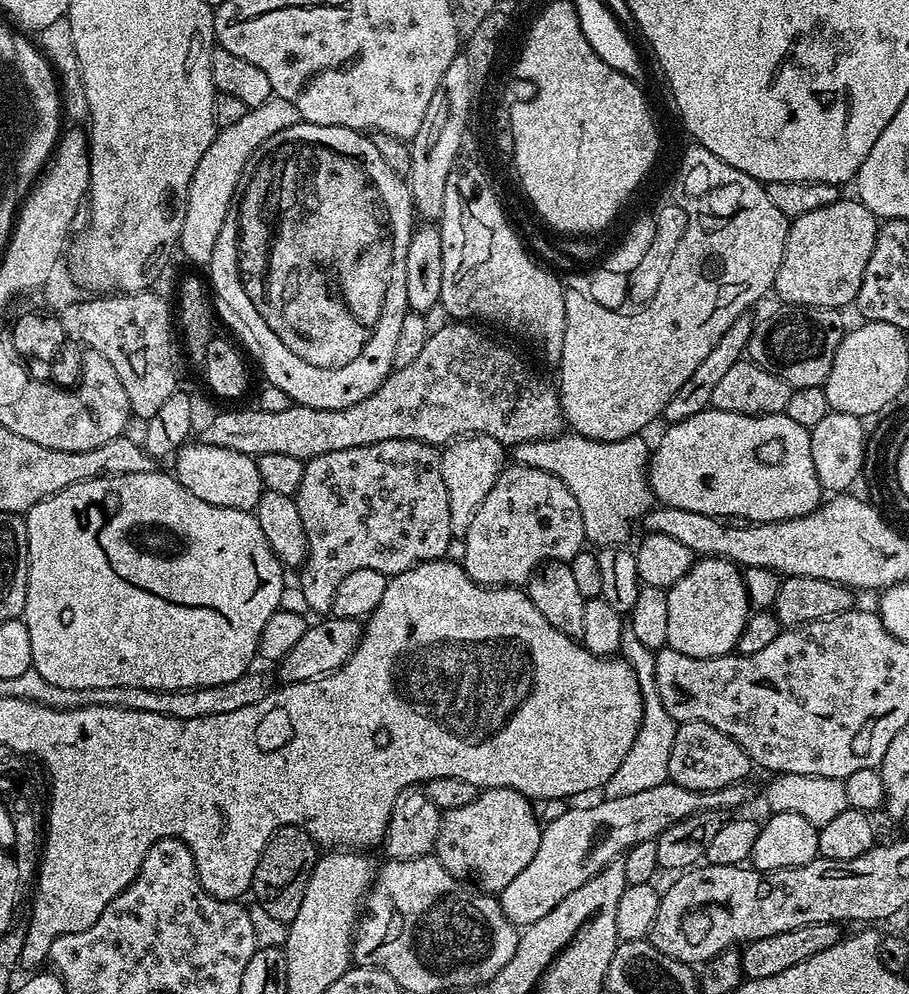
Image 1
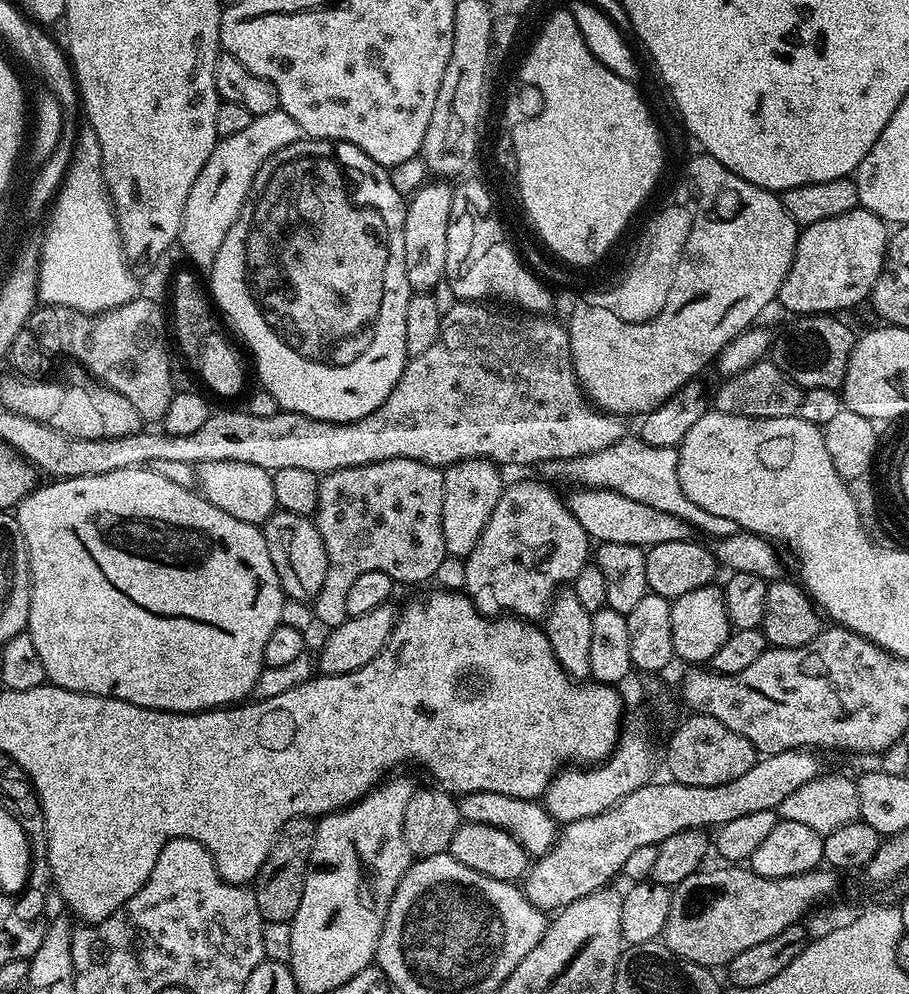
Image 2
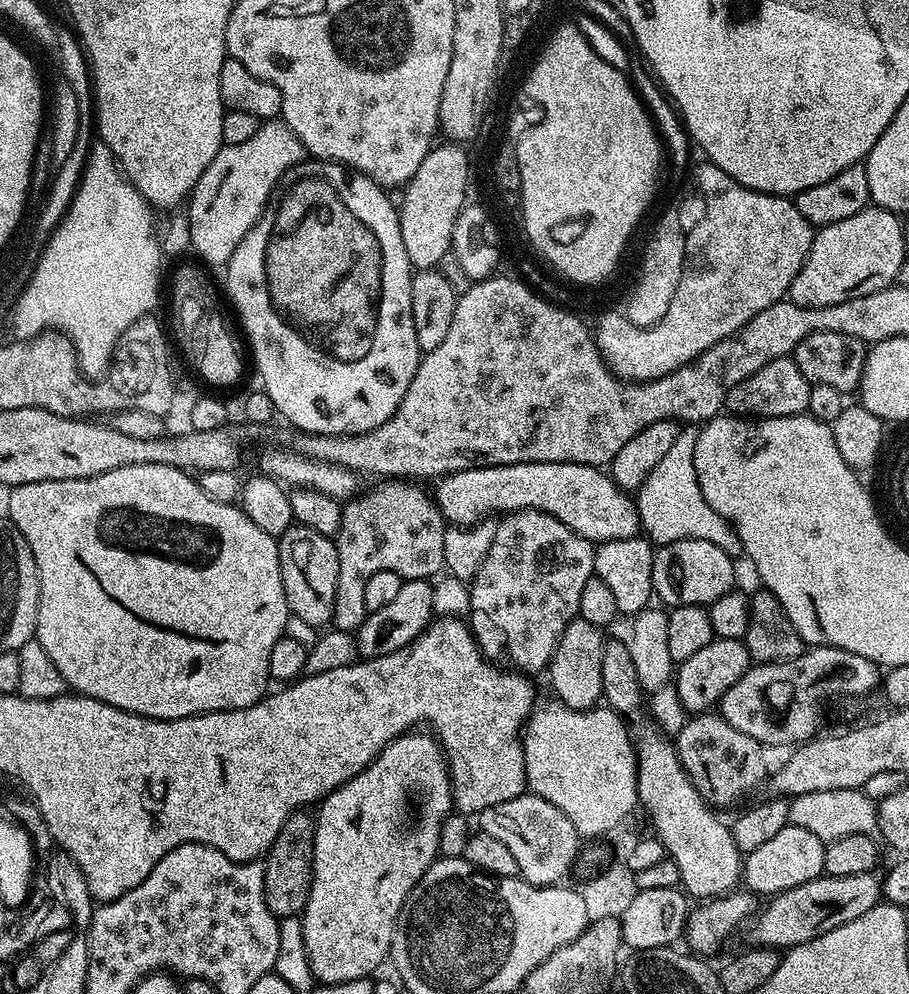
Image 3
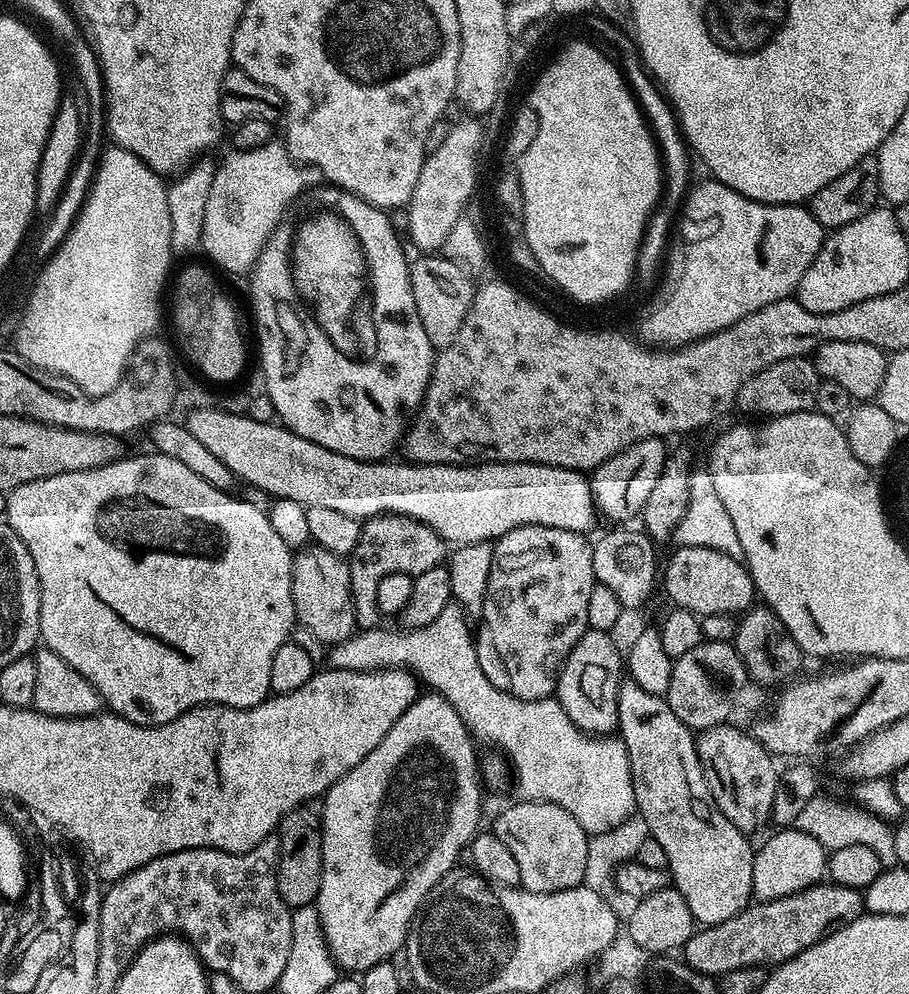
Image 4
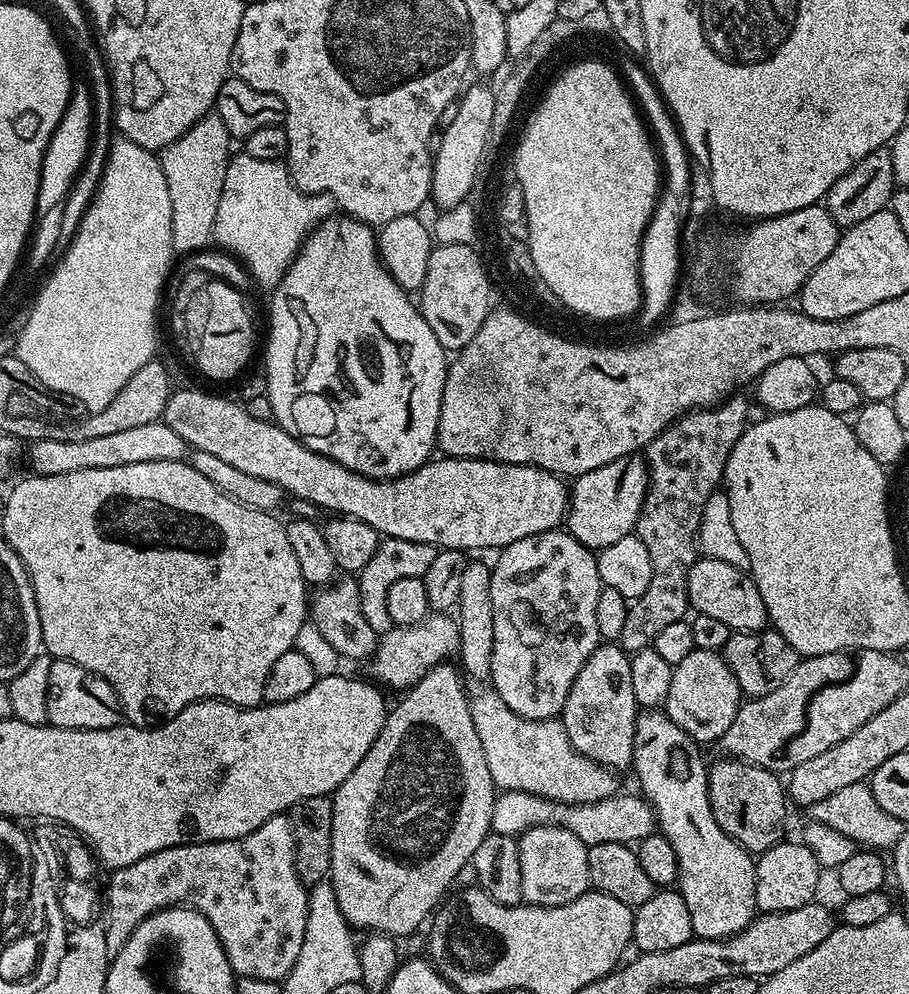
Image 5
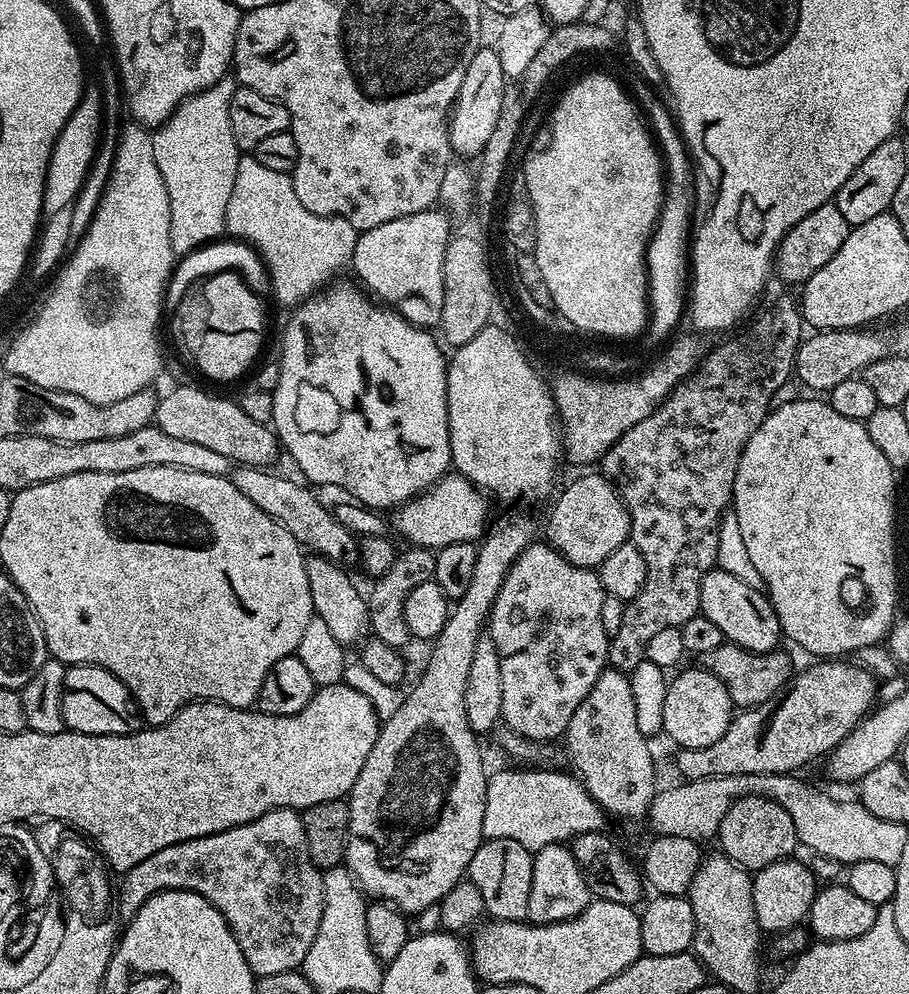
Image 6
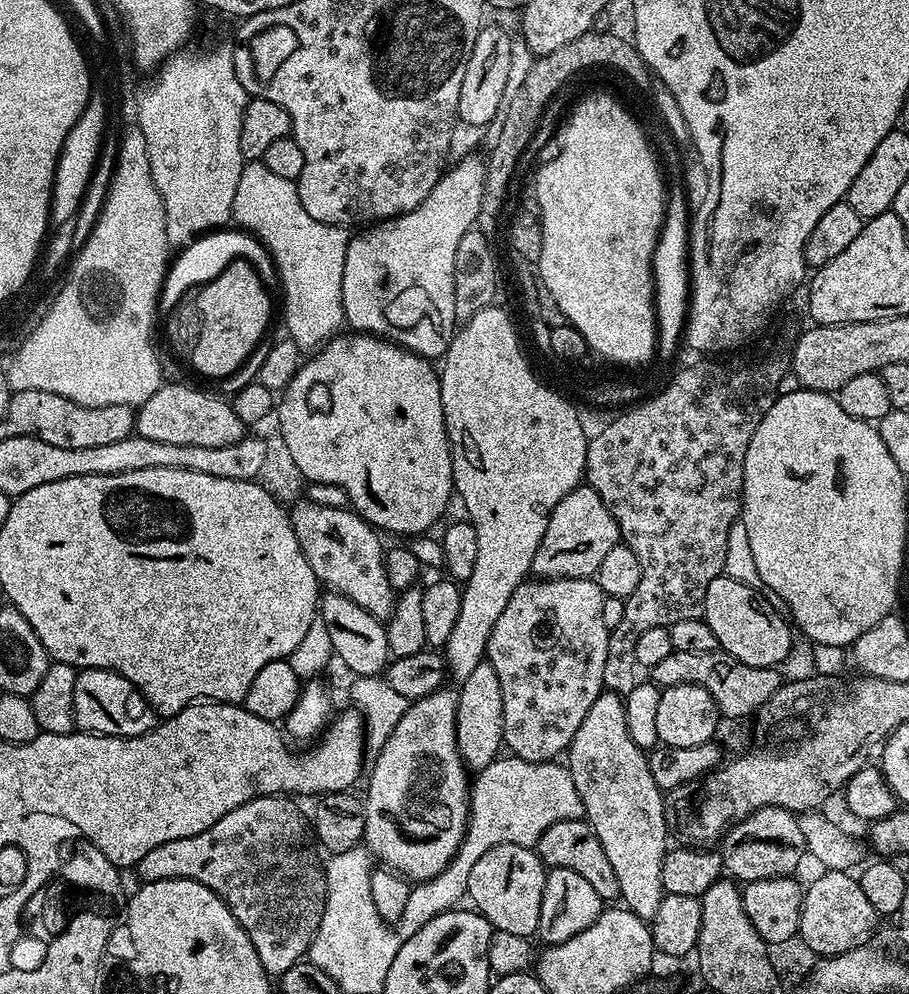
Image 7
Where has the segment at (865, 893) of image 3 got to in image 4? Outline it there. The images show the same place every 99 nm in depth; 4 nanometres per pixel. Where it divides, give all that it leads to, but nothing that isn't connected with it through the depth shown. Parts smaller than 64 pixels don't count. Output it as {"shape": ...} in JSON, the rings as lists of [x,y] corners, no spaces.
{"shape":[[[831,882],[811,884],[806,890],[802,890],[798,894],[790,894],[786,898],[749,903],[748,907],[743,908],[734,918],[721,924],[710,924],[693,931],[692,937],[684,943],[682,959],[691,968],[701,972],[703,976],[713,978],[722,977],[730,970],[768,968],[784,964],[790,958],[802,954],[802,950],[814,946],[822,938],[834,934],[834,930],[854,922],[863,912],[864,897],[857,889]]]}

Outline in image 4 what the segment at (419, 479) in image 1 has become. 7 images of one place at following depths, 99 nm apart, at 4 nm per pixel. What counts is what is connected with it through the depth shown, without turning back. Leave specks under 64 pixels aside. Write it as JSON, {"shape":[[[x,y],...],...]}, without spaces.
{"shape":[[[371,516],[363,521],[358,546],[348,560],[350,594],[354,602],[357,629],[375,628],[381,623],[378,582],[382,582],[386,574],[418,577],[426,570],[441,567],[449,552],[449,545],[433,528],[409,516]]]}

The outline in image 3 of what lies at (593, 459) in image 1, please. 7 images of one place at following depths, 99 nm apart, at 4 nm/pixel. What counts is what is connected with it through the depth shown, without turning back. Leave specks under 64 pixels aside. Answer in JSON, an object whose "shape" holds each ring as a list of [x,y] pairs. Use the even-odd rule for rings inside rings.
{"shape":[[[688,426],[681,430],[674,446],[670,446],[662,462],[650,470],[646,482],[638,489],[638,507],[647,524],[647,539],[659,546],[675,540],[702,538],[706,542],[714,542],[714,546],[722,546],[729,556],[739,557],[742,549],[738,534],[728,520],[722,518],[722,514],[718,514],[706,498],[702,498],[702,486],[698,486],[698,474],[694,470],[694,442],[698,442],[695,427]],[[688,500],[692,500],[692,504]]]}

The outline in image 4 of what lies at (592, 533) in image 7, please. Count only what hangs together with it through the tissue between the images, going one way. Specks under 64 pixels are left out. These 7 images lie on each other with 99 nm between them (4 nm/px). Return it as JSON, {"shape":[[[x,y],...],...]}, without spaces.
{"shape":[[[661,437],[645,438],[626,446],[614,458],[607,460],[602,466],[592,469],[590,483],[592,496],[596,499],[599,515],[608,520],[632,520],[643,513],[646,502],[658,486],[658,478],[662,474],[664,464],[670,455],[670,448]]]}

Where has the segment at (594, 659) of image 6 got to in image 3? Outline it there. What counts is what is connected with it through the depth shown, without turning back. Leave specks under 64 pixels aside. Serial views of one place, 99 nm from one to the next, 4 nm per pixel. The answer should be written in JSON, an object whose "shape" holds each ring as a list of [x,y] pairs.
{"shape":[[[523,508],[520,512],[507,513],[497,523],[490,554],[486,554],[476,579],[470,584],[472,612],[481,612],[504,635],[508,652],[523,673],[543,673],[551,665],[552,655],[566,626],[577,619],[582,589],[594,575],[595,557],[593,541],[582,538],[570,526],[558,522],[558,518],[545,512]]]}

